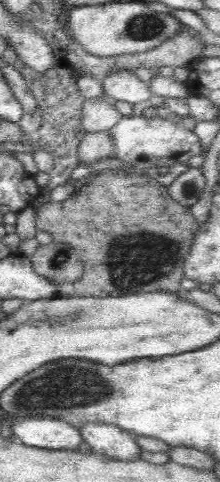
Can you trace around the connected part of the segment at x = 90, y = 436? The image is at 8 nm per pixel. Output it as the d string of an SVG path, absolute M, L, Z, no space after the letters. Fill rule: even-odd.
M84 423L80 427L82 441L90 445L92 452L110 459L134 460L140 457L140 445L131 433L108 423Z

